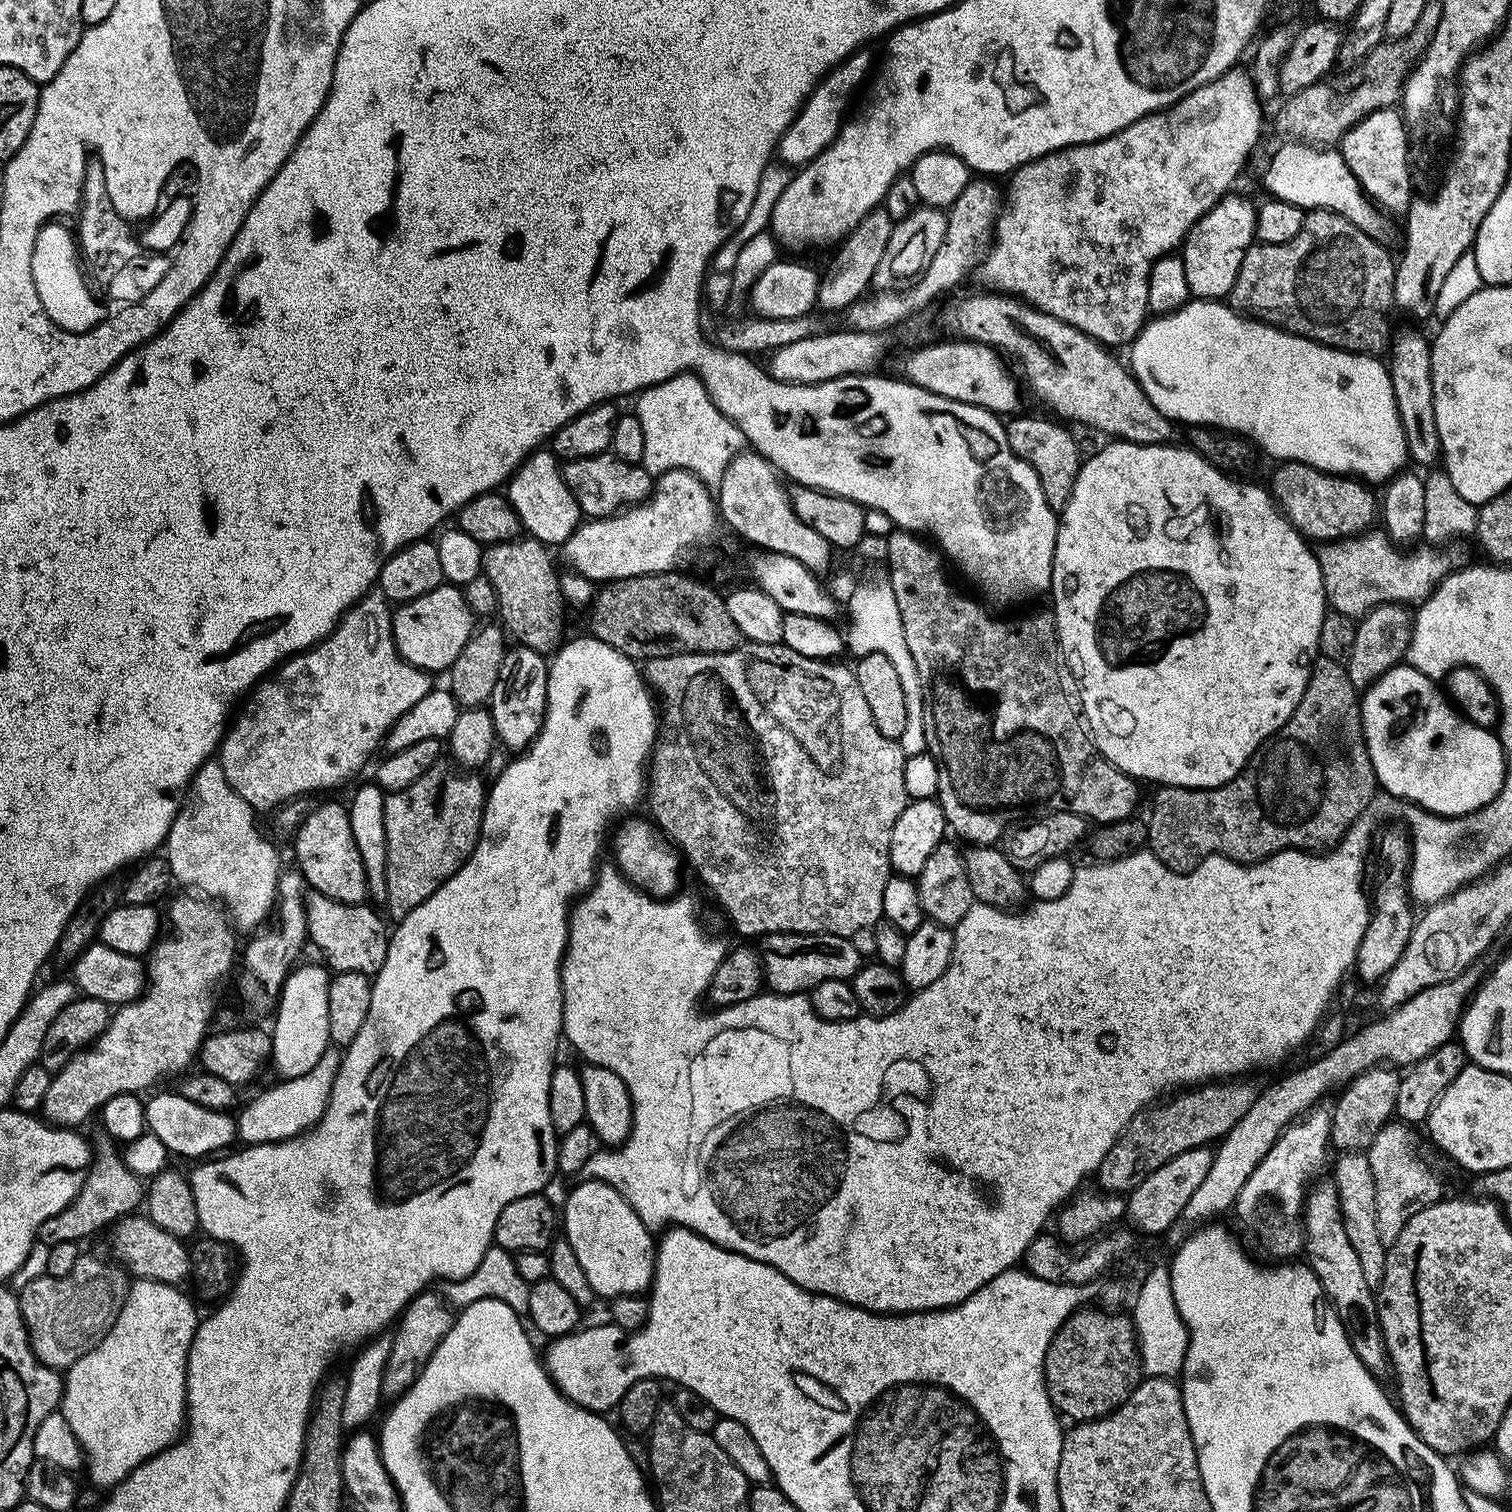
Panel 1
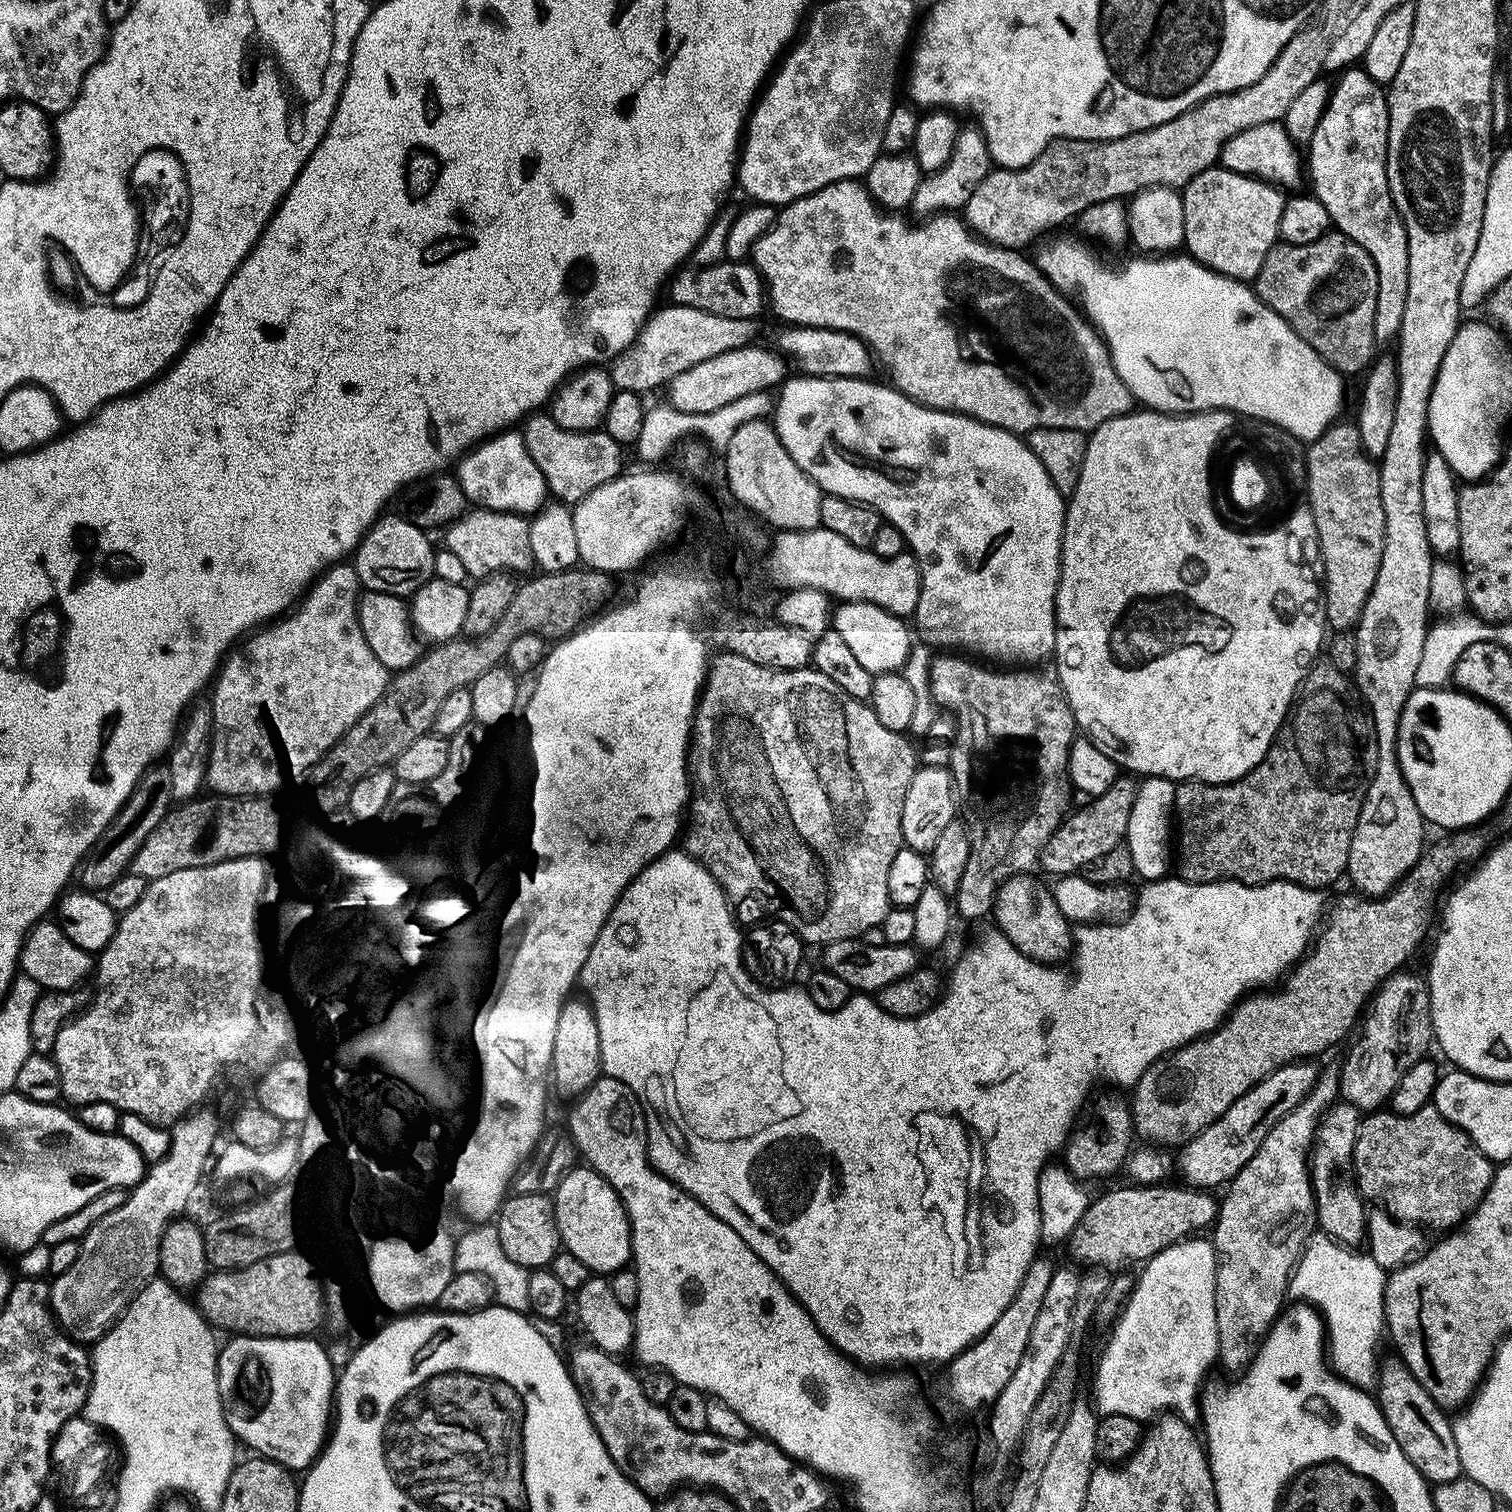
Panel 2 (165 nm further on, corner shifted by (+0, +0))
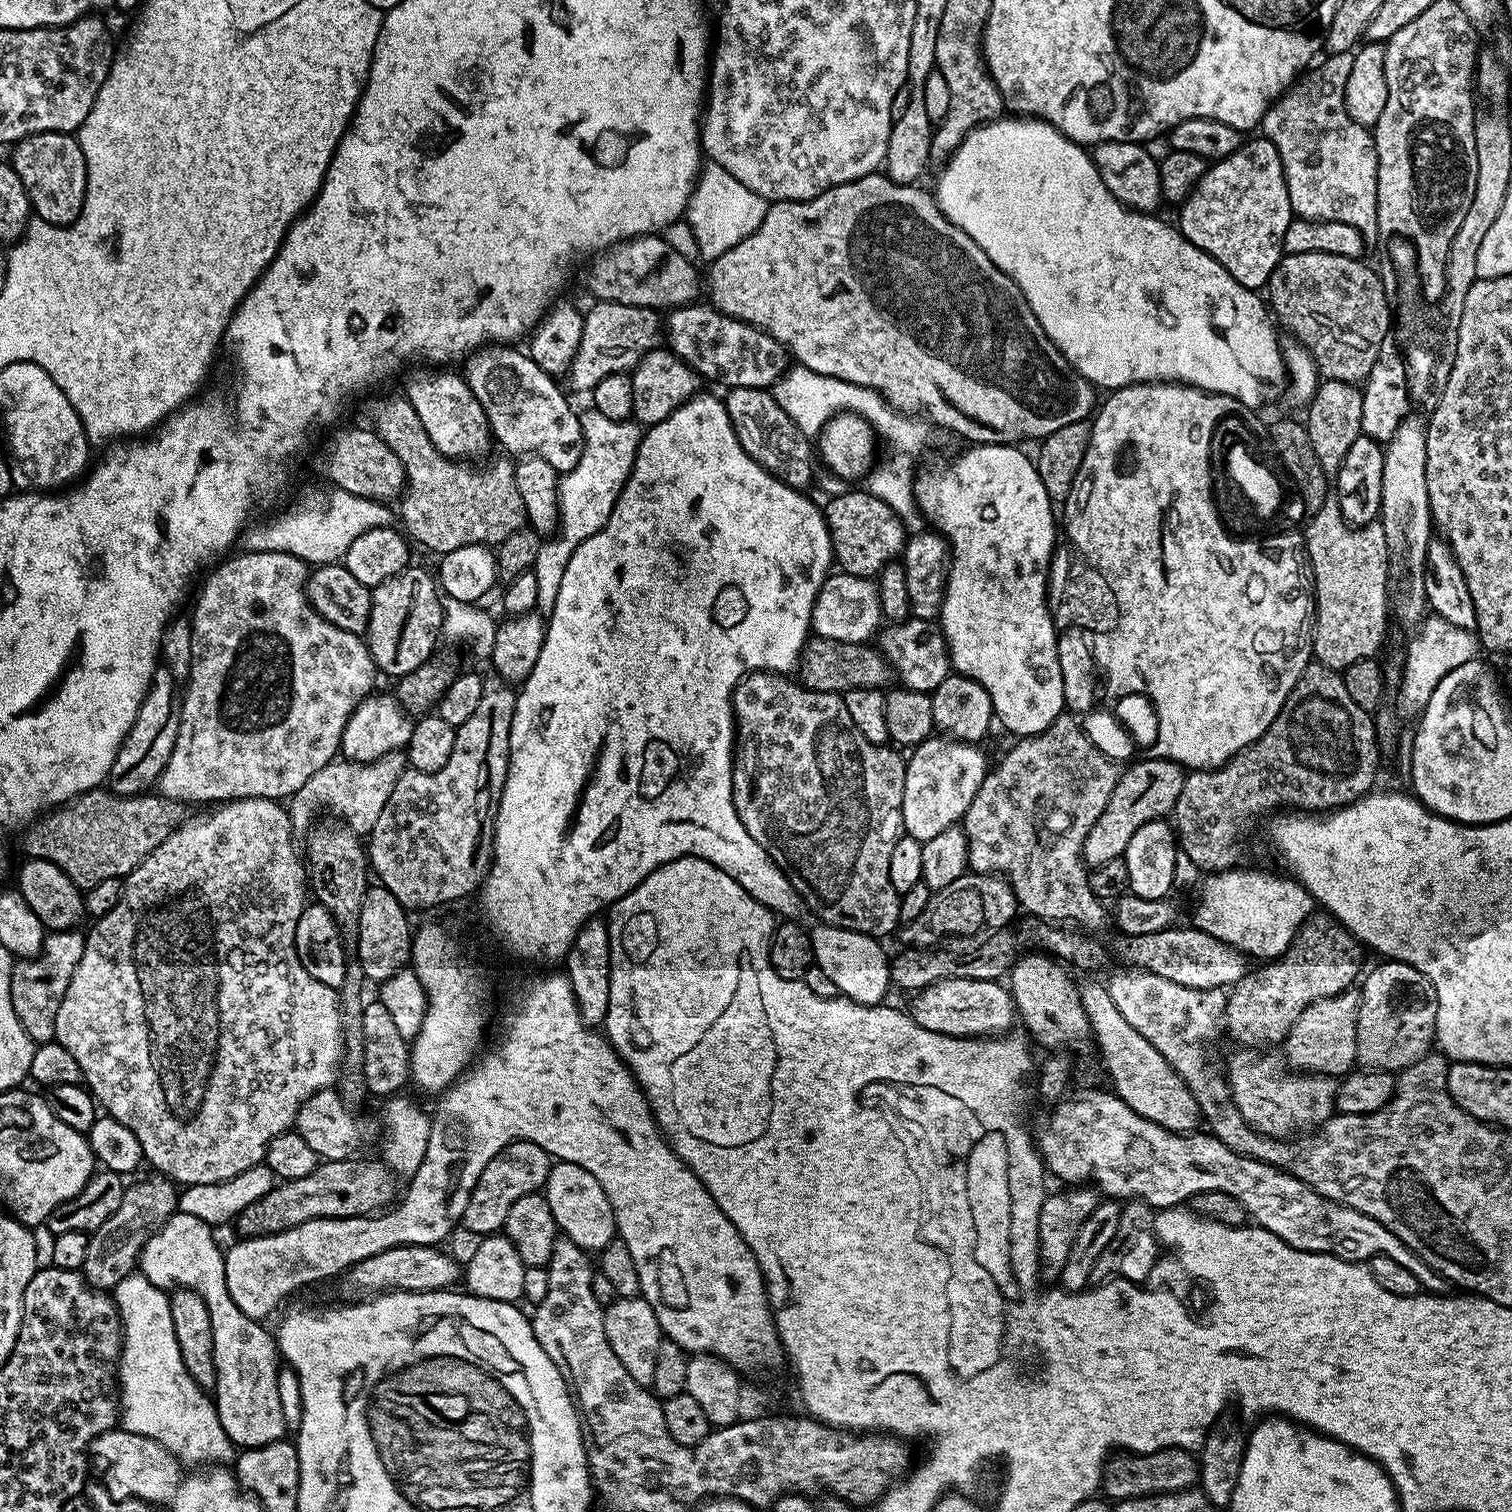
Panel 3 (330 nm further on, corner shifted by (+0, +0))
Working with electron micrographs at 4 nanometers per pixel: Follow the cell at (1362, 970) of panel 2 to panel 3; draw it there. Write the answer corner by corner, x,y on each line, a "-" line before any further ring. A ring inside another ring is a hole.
1313,914
1301,926
1287,952
1279,959
1265,963
1265,968
1249,971
1240,983
1228,992
1228,1005
1224,1011
1227,1035
1232,1035
1240,1046
1276,1046
1288,1037
1290,1026
1298,1022
1298,1014
1314,1000
1330,998
1351,989
1361,979
1360,963
1364,960
1365,949
1336,920
1327,914

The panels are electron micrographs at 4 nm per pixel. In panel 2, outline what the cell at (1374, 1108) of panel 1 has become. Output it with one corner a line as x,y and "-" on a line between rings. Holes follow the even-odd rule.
1409,970
1393,972
1379,988
1376,989
1355,1033
1356,1041
1348,1048
1348,1057
1340,1069
1340,1096
1343,1103
1352,1104
1361,1113
1371,1114
1383,1109
1391,1101
1398,1082
1402,1082
1402,1074
1414,1066
1414,1062
1425,1059
1429,1055
1428,1047
1433,1047
1432,1007
1428,985
1423,975
1415,976

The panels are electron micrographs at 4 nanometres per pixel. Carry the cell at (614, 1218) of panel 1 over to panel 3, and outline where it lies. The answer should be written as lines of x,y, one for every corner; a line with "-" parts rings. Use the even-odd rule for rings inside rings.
553,1163
548,1175
546,1195
550,1210
554,1210
557,1229
585,1252
599,1253
611,1240
617,1239
616,1219
610,1198
606,1198
606,1190
602,1190
598,1178
594,1178
590,1170
582,1170
582,1166
577,1164

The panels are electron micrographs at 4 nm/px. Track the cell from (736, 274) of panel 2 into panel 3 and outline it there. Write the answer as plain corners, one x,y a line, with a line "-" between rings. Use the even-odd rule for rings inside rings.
653,234
651,236
634,236
625,240
623,244
614,244
607,249
603,255
596,254
591,257
592,265
584,276
584,284
596,295
595,299
610,304
621,304
622,306
638,306
639,308
650,308
653,310
671,310
673,308
685,308
688,304
697,303
702,296
702,272
695,263
687,260
677,250
670,246
663,235

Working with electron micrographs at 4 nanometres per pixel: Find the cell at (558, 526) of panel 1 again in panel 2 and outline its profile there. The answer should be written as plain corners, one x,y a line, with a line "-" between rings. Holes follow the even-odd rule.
518,430
497,433
481,441
471,452
465,452
455,465
454,475
468,500
489,511
530,516
540,511
548,500
545,479
526,450
523,433

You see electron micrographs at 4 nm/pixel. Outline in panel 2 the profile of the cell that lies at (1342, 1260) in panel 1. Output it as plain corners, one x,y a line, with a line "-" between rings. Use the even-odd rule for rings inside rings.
1393,1358
1385,1368
1383,1365
1379,1369
1374,1392
1378,1397
1380,1413
1386,1418
1398,1446
1402,1446
1402,1454
1406,1454
1406,1458
1414,1462
1414,1466
1424,1475
1429,1485
1461,1479
1458,1442
1454,1438
1449,1413
1441,1408
1437,1400
1430,1398
1422,1382
1414,1378
1412,1371
1403,1362

